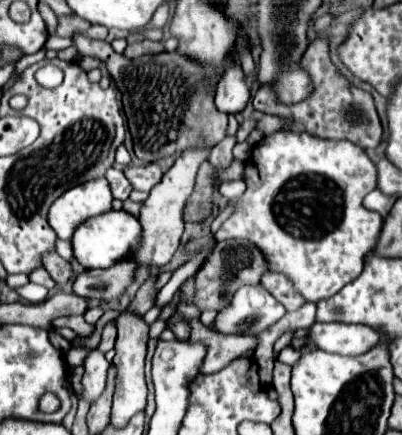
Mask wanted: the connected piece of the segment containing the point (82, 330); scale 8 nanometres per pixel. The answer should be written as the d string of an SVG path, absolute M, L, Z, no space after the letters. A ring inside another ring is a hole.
M66 316L60 317L53 321L53 327L55 328L62 328L67 327L72 329L77 333L79 336L90 336L95 331L95 325L88 324L84 316Z

